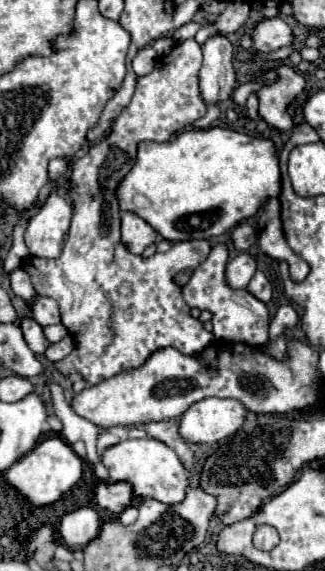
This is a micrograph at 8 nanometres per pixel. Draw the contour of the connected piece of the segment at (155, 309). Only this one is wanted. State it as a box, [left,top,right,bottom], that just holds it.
[23,39,213,385]

